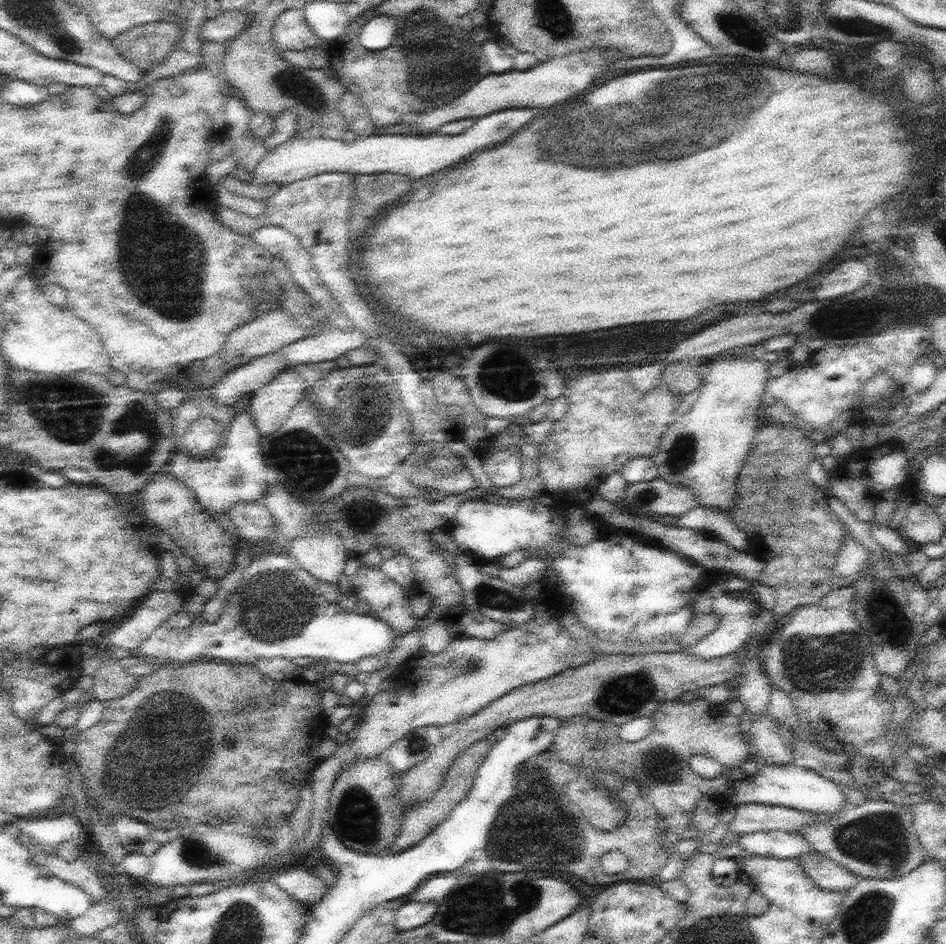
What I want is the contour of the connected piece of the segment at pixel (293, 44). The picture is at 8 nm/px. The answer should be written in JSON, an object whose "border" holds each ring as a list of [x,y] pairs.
{"border":[[[294,4],[276,19],[273,39],[282,51],[306,50],[323,44],[308,24],[303,4]]]}

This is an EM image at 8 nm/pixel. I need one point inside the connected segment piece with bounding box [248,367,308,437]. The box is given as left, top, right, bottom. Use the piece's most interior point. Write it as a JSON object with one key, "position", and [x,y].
{"position":[270,406]}

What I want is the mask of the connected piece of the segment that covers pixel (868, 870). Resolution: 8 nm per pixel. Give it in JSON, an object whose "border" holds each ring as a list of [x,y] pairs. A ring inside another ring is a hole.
{"border":[[[868,799],[862,805],[842,811],[838,818],[810,824],[796,833],[804,835],[814,850],[847,868],[856,877],[876,880],[904,878],[927,858],[915,832],[912,809],[913,805],[900,806],[885,799]]]}

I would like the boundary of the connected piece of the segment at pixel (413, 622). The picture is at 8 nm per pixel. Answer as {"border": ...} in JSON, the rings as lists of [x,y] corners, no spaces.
{"border":[[[362,562],[352,582],[355,595],[361,596],[369,605],[369,614],[389,622],[399,634],[412,631],[422,621],[414,618],[410,599],[400,592],[394,582],[386,578],[381,567],[368,568]]]}

